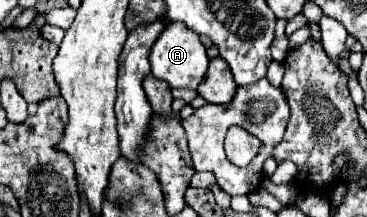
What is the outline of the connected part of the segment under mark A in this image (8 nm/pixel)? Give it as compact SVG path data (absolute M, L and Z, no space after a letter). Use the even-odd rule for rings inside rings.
M166 22L162 34L158 36L150 52L152 74L160 80L166 80L172 88L196 90L208 70L208 62L210 58L206 54L206 46L200 42L200 36L194 30L182 26L182 22Z

